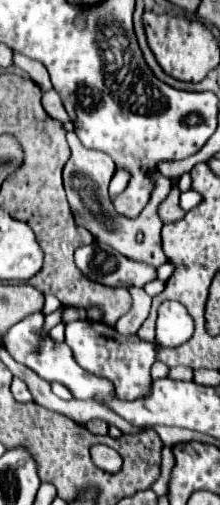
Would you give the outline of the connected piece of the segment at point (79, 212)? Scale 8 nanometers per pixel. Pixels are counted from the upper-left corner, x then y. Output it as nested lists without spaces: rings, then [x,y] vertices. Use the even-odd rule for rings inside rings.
[[[73,131],[67,133],[67,143],[71,149],[75,149],[71,153],[71,159],[67,161],[67,201],[71,205],[75,221],[85,229],[89,229],[99,243],[111,245],[115,251],[123,253],[125,257],[131,257],[131,261],[143,261],[145,265],[157,265],[157,267],[163,265],[167,257],[161,249],[161,217],[157,209],[171,191],[170,180],[159,171],[153,173],[154,189],[143,213],[137,219],[121,219],[115,213],[111,199],[107,195],[109,181],[115,173],[115,163],[111,161],[111,157],[101,151],[85,149]]]

